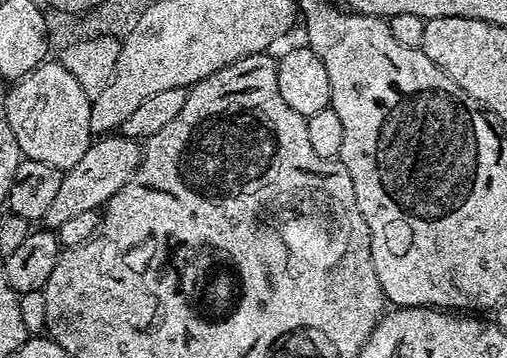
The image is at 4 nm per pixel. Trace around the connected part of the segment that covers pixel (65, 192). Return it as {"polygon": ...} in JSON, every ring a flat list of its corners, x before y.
{"polygon":[[107,134,98,137,85,152,84,157,75,166,63,172,60,189,55,199,45,210,42,225,49,230,77,219,79,216,95,209,100,209,129,180,140,162,142,149,132,138,120,134]]}

